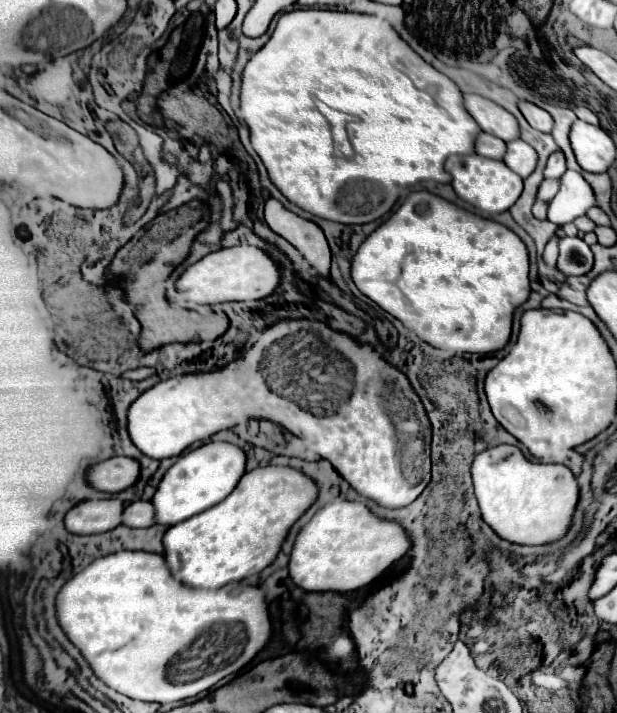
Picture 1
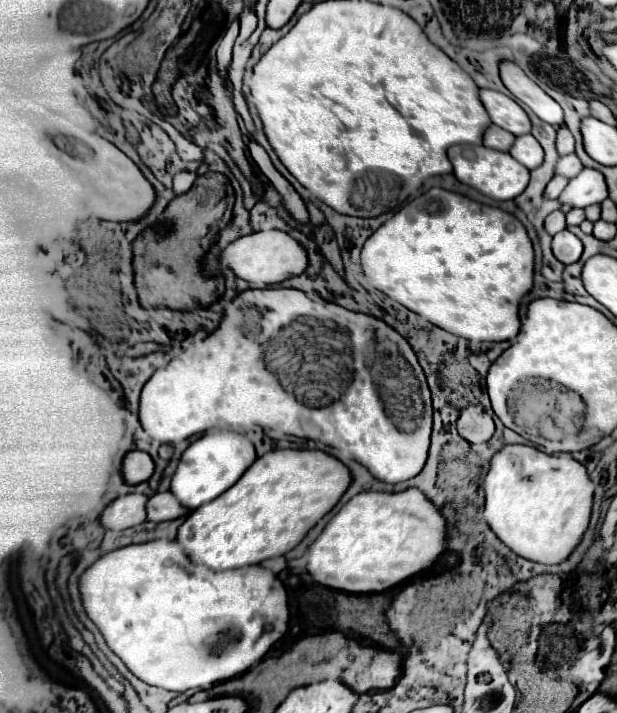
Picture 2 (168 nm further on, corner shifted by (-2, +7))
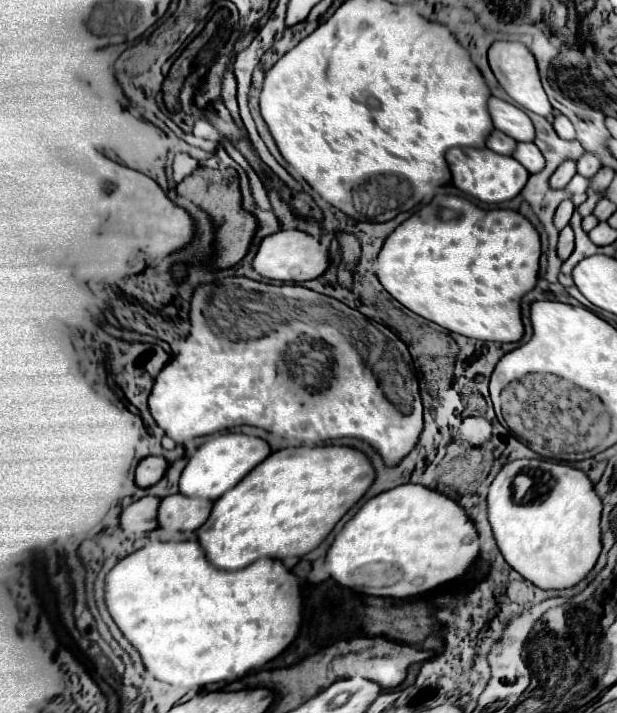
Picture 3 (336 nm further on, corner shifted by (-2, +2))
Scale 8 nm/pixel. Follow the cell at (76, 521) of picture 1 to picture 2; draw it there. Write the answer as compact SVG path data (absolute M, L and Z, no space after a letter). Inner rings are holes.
M125 494L115 498L101 512L101 524L107 530L127 530L145 522L145 494Z

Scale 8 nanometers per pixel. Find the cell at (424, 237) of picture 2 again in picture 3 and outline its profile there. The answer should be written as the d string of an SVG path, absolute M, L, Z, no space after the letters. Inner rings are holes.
M437 195L385 239L377 257L377 277L401 305L453 333L481 341L515 343L523 337L521 297L537 283L539 257L539 233L521 213L513 209L485 211L465 197Z

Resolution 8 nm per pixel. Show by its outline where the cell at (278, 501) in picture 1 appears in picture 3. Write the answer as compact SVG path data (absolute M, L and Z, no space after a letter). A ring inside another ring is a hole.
M323 445L323 447L287 447L271 453L259 463L237 487L219 497L209 519L197 529L201 547L207 559L219 569L243 569L261 557L301 557L319 547L333 531L337 521L367 493L375 479L375 469L369 457L353 447Z

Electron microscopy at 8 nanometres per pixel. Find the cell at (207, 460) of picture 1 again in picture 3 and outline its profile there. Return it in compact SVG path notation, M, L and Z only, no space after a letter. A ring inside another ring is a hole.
M219 433L211 437L207 443L203 443L187 461L179 479L179 493L187 497L203 497L215 501L225 491L233 489L263 459L267 459L269 453L269 443L261 437L251 437L243 433Z

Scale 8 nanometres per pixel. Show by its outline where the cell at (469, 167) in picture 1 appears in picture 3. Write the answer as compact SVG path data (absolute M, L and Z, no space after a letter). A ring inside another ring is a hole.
M455 147L447 151L447 163L453 175L453 185L483 203L503 203L517 197L529 179L529 173L521 167L519 161L507 155L499 155L491 149Z

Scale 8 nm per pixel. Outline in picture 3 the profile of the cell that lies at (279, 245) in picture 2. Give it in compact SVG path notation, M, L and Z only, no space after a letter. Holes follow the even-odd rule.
M279 231L273 233L269 237L265 237L259 245L259 251L253 259L253 269L269 279L277 279L277 281L293 281L293 283L301 283L301 281L311 281L321 277L329 267L329 253L323 249L323 245L311 237L305 231Z

